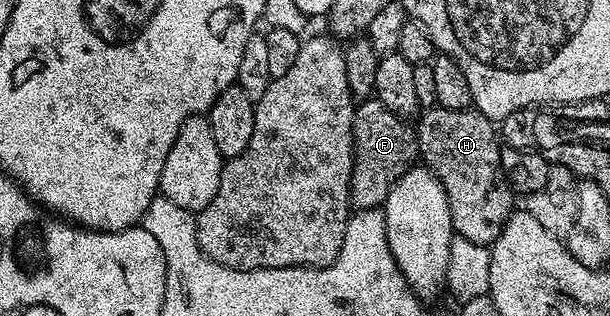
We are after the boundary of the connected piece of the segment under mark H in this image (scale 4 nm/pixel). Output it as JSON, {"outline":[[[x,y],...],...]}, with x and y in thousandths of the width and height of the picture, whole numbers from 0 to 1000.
{"outline":[[[716,332],[693,348],[685,383],[685,484],[731,601],[746,734],[767,763],[808,775],[846,655],[844,608],[836,601],[823,532],[823,465],[810,418],[811,392],[780,345],[728,345]]]}

